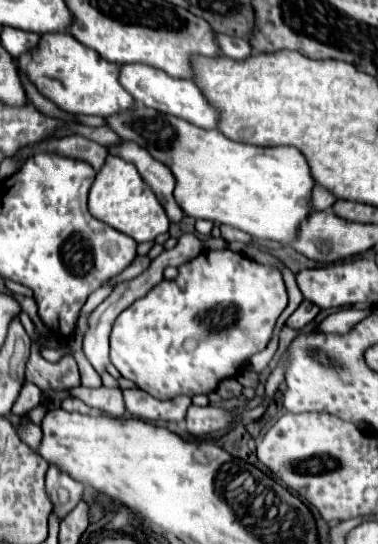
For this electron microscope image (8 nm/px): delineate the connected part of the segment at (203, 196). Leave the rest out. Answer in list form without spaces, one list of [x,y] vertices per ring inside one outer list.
[[[137,105],[131,111],[121,111],[105,117],[107,127],[111,127],[121,139],[135,141],[145,147],[157,161],[167,165],[175,177],[175,199],[183,213],[193,219],[209,219],[213,223],[225,223],[235,229],[249,233],[255,239],[273,239],[285,245],[297,235],[299,223],[311,213],[311,187],[315,185],[305,157],[295,147],[257,147],[247,143],[237,143],[221,135],[219,129],[201,129],[183,119],[163,115],[151,107]]]

